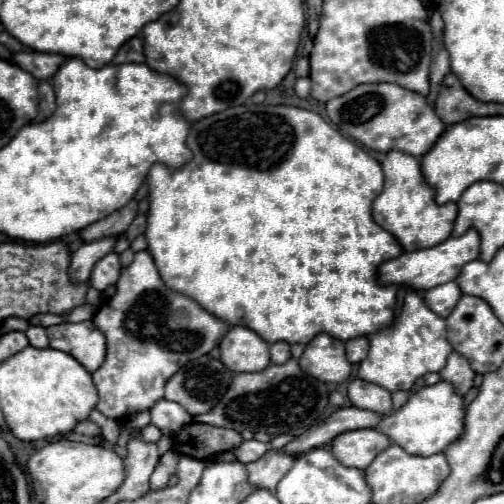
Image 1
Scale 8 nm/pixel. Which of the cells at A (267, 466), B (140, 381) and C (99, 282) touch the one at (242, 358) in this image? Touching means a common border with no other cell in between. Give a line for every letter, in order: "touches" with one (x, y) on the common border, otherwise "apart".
A: apart
B: touches (224, 336)
C: apart

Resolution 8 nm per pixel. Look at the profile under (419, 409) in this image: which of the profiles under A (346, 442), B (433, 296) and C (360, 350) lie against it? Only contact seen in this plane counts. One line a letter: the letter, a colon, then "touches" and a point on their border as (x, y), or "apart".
A: touches (383, 434)
B: apart
C: apart

